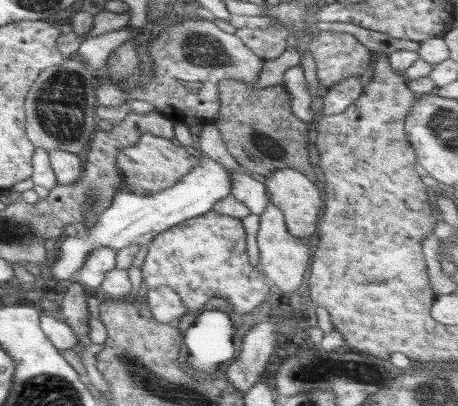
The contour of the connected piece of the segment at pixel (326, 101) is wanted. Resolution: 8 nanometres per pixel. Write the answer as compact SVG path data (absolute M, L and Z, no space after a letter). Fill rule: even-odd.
M351 77L328 89L323 97L323 109L319 115L337 115L350 107L363 94L360 77Z

